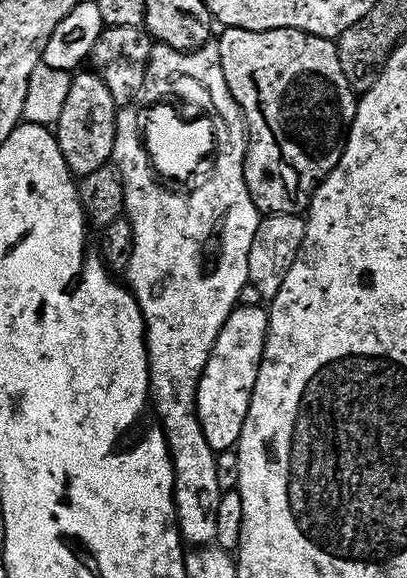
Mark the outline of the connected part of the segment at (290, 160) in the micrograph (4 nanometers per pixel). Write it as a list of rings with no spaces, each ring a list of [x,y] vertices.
[[[225,28],[217,49],[223,66],[223,78],[241,107],[247,129],[245,181],[255,206],[265,216],[301,216],[308,213],[313,195],[332,174],[345,153],[345,143],[357,117],[358,93],[343,74],[337,45],[332,40],[299,30],[252,32]]]

